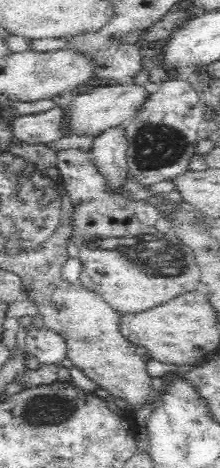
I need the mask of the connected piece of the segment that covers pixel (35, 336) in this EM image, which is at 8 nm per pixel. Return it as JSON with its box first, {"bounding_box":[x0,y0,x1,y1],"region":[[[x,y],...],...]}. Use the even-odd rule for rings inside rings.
{"bounding_box":[26,327,66,365],"region":[[[31,327],[26,335],[26,352],[37,357],[41,364],[59,365],[66,357],[65,340],[53,330]]]}

